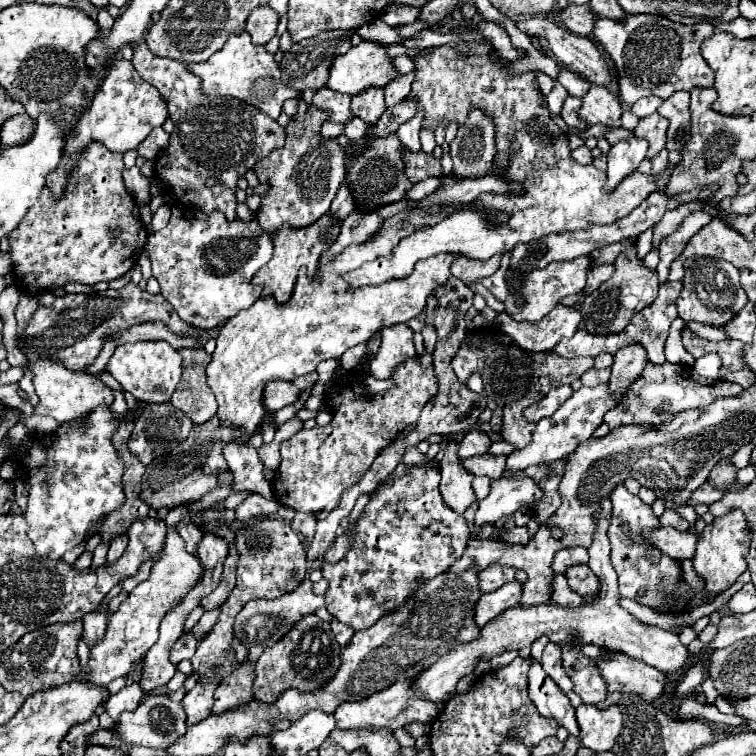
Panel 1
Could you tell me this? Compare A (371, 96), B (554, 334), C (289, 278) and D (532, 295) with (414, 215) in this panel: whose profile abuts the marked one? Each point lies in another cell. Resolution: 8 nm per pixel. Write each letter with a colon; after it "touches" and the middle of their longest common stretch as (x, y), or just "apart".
A: apart
B: apart
C: touches (294, 285)
D: apart

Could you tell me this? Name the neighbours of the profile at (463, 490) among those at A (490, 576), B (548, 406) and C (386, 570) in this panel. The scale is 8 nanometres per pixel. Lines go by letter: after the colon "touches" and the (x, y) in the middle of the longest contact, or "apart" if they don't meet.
A: apart
B: apart
C: touches (442, 494)

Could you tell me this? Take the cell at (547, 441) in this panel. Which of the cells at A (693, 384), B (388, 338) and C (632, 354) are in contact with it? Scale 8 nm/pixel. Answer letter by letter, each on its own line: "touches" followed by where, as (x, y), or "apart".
A: touches (608, 411)
B: apart
C: touches (610, 394)

